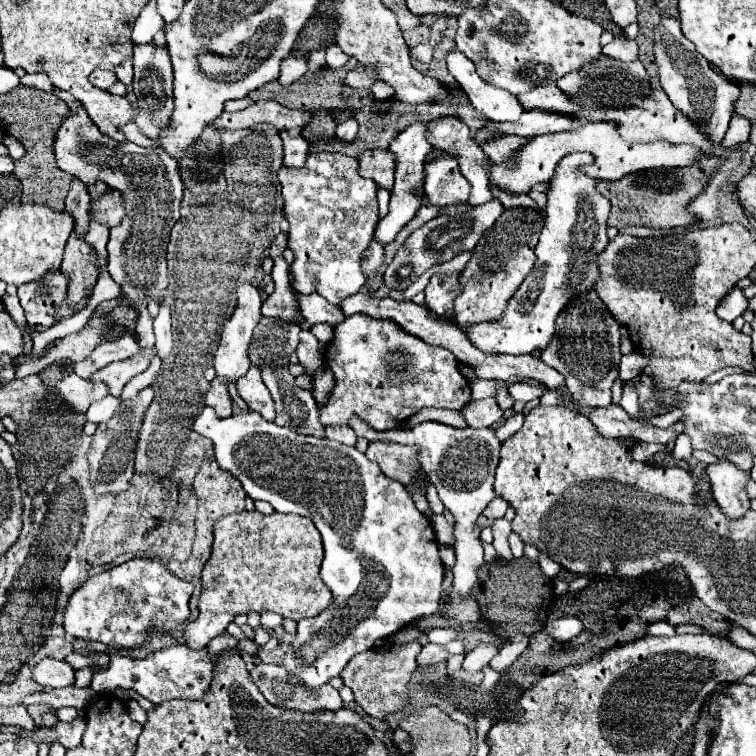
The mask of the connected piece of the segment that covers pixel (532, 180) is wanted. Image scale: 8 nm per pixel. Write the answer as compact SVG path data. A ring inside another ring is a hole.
M586 123L578 129L564 131L564 133L548 133L540 137L532 137L528 145L524 145L516 157L508 159L508 165L490 165L490 185L492 187L504 187L504 191L514 193L528 193L532 185L536 183L548 183L554 175L554 169L558 161L572 153L572 151L586 151L594 155L594 163L584 167L586 175L606 181L622 179L628 173L654 169L654 167L684 167L692 165L696 159L704 157L702 151L688 145L670 145L670 143L628 143L616 135L616 127L612 123ZM514 165L514 167L510 167Z

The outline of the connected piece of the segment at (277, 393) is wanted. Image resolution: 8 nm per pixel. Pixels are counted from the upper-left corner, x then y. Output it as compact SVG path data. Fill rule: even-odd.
M262 317L260 323L256 325L256 331L252 333L252 341L248 347L248 357L250 363L256 363L262 371L262 381L268 387L274 403L276 403L276 419L274 423L280 427L292 427L298 433L304 435L314 435L314 437L324 437L324 425L318 419L318 407L312 397L312 391L304 391L296 387L294 375L288 369L288 357L290 353L296 351L298 347L298 325L290 323L280 323L280 319L270 319Z

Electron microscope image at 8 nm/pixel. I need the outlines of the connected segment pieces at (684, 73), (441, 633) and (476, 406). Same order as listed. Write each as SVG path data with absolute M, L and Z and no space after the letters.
M660 19L660 25L654 29L654 55L660 69L662 89L672 105L690 121L698 123L712 145L718 145L734 115L734 103L740 97L738 83L728 81L720 71L712 69L712 65L696 51L694 43L682 35L676 19Z
M434 628L429 633L429 642L435 644L446 644L452 640L459 638L457 630L451 628Z
M480 399L480 401L468 401L462 411L468 427L492 427L502 419L502 411L496 403L496 399Z

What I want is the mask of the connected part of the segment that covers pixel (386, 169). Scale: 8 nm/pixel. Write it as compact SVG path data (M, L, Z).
M364 151L358 157L358 173L362 177L374 179L378 189L392 191L394 185L394 167L396 167L396 155L392 151Z

